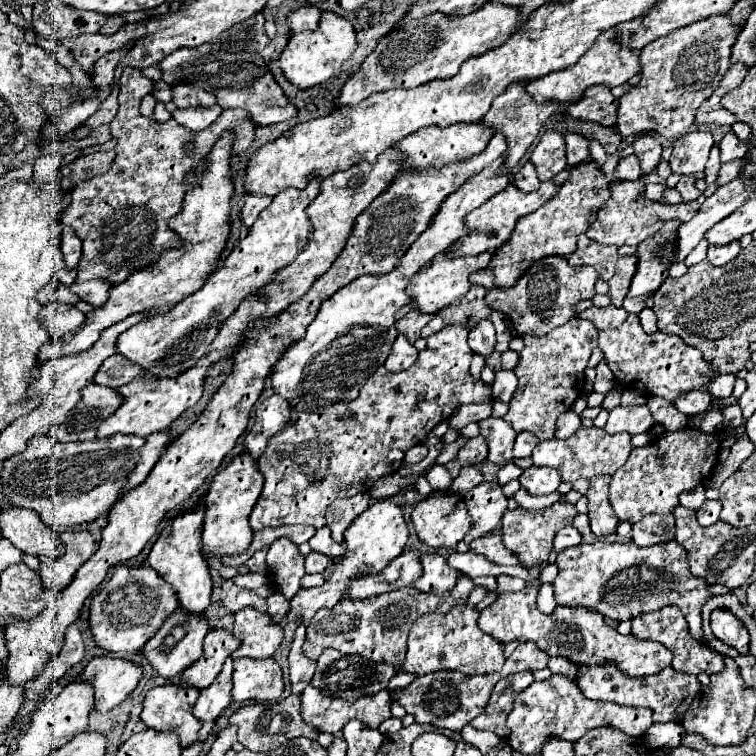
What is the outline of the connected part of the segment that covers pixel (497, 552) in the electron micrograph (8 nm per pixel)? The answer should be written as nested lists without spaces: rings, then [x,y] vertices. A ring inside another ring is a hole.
[[[487,534],[487,536],[481,536],[481,538],[473,540],[471,542],[471,552],[485,556],[493,564],[513,564],[513,566],[521,564],[519,558],[511,550],[505,548],[499,534]]]

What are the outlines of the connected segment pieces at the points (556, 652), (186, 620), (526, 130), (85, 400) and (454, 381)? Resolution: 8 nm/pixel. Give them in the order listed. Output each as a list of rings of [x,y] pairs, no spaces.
[[[533,584],[525,586],[521,592],[505,592],[491,606],[487,606],[479,616],[479,628],[485,634],[491,634],[499,642],[507,644],[513,640],[535,642],[549,656],[563,656],[577,666],[595,666],[595,664],[617,664],[623,674],[629,678],[645,678],[659,674],[671,664],[671,652],[659,642],[643,642],[635,636],[621,636],[611,628],[599,614],[587,608],[567,608],[557,606],[551,616],[543,614],[535,606],[537,588]]]
[[[177,608],[157,630],[157,634],[143,646],[145,658],[151,662],[153,670],[159,676],[171,678],[179,672],[183,672],[187,666],[197,662],[203,656],[203,638],[209,632],[209,620],[203,614],[191,614],[183,608]]]
[[[513,82],[499,98],[495,98],[491,110],[485,114],[483,122],[489,122],[489,126],[493,126],[497,132],[507,136],[507,162],[503,164],[503,170],[513,170],[517,166],[517,162],[525,156],[527,148],[535,142],[541,126],[547,122],[549,116],[553,116],[555,112],[559,112],[561,104],[559,102],[545,102],[545,104],[537,104],[533,100],[533,96],[525,90],[525,84]]]
[[[89,384],[81,390],[81,400],[71,410],[67,420],[55,426],[55,440],[59,442],[79,442],[79,440],[95,440],[97,426],[107,416],[115,412],[121,398],[119,392],[107,386]]]
[[[451,324],[441,332],[429,336],[427,346],[419,352],[419,358],[411,368],[397,374],[385,370],[383,366],[377,368],[377,372],[365,382],[353,402],[337,402],[335,406],[305,412],[293,410],[287,426],[271,438],[265,452],[259,456],[259,470],[265,474],[265,486],[255,510],[251,512],[251,528],[263,530],[283,524],[307,524],[313,528],[323,528],[323,514],[335,498],[367,492],[379,478],[395,474],[403,466],[405,452],[411,446],[421,444],[427,434],[439,422],[449,420],[461,404],[479,404],[493,400],[489,386],[485,386],[483,382],[475,382],[469,372],[473,352],[467,344],[467,334],[467,326]]]

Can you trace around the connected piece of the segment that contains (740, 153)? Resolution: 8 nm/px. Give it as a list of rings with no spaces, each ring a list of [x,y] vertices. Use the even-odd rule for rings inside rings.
[[[732,131],[721,140],[719,148],[721,163],[743,158],[748,150],[746,143],[741,141]]]

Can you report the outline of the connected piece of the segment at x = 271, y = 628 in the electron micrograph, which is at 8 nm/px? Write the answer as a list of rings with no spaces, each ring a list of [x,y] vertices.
[[[243,608],[235,614],[233,634],[241,640],[233,658],[271,658],[283,642],[283,628],[271,622],[269,614]]]

